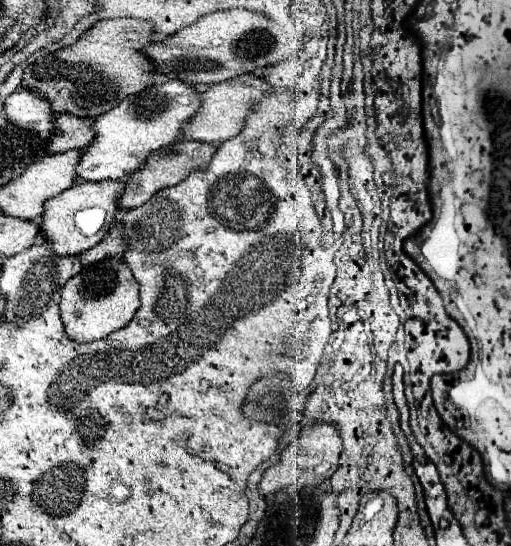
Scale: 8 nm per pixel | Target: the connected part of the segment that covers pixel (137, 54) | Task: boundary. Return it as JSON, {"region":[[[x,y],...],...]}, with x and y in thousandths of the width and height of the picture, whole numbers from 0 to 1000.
{"region":[[[264,33],[202,37],[166,59],[143,84],[112,92],[53,121],[45,158],[88,176],[108,205],[135,205],[159,216],[194,212],[241,179],[299,154],[303,121],[276,95],[303,73],[303,44]]]}

